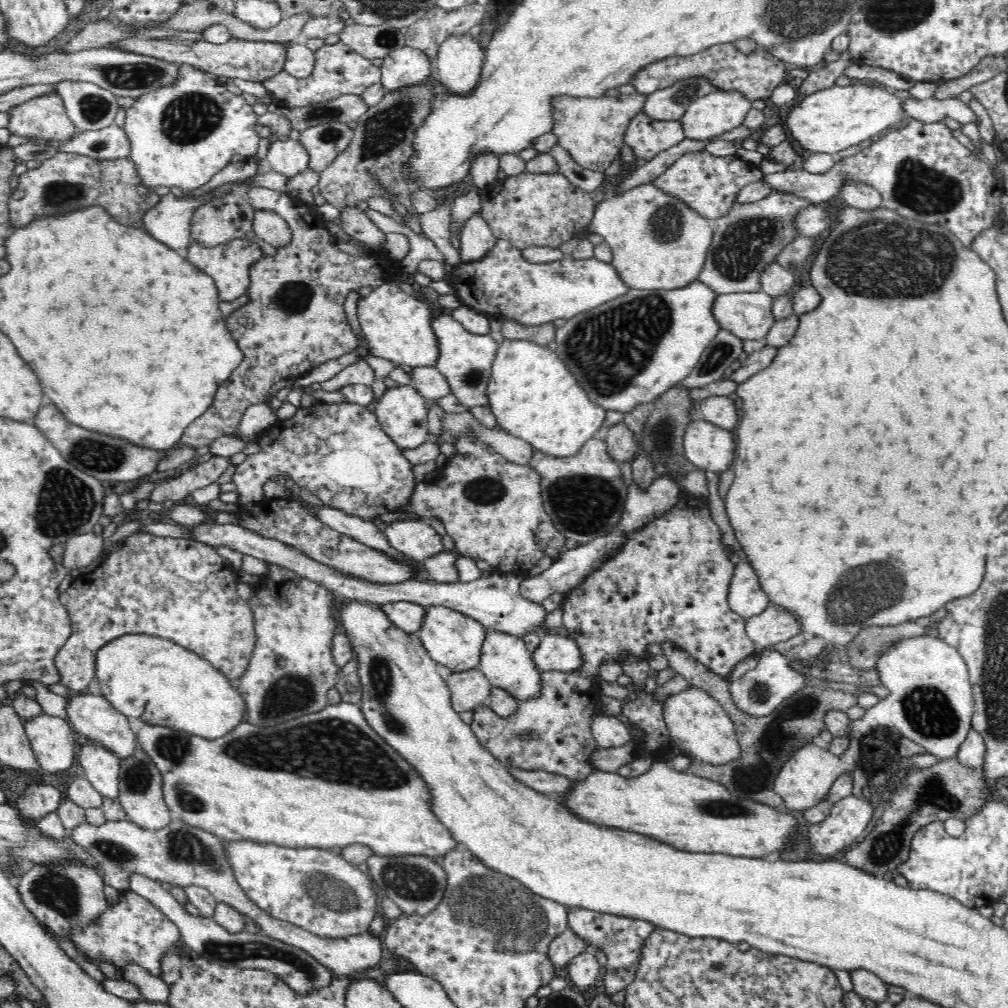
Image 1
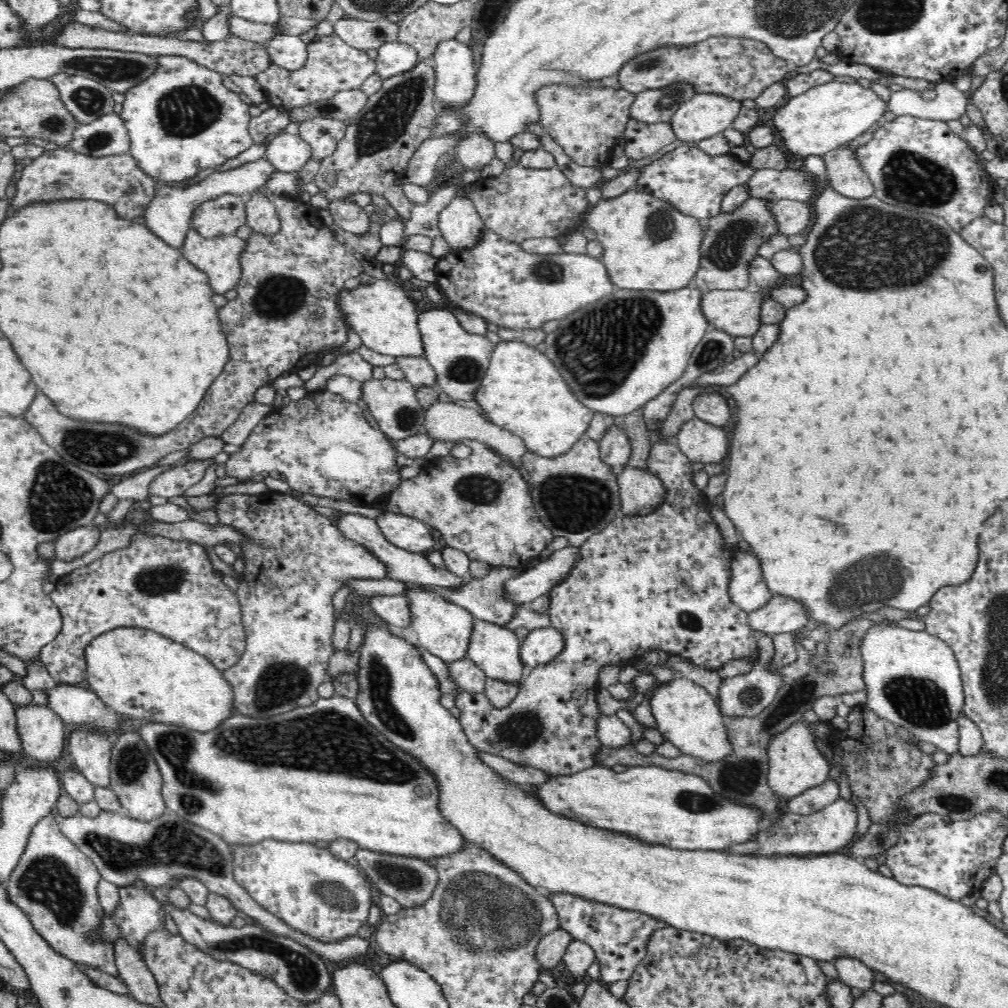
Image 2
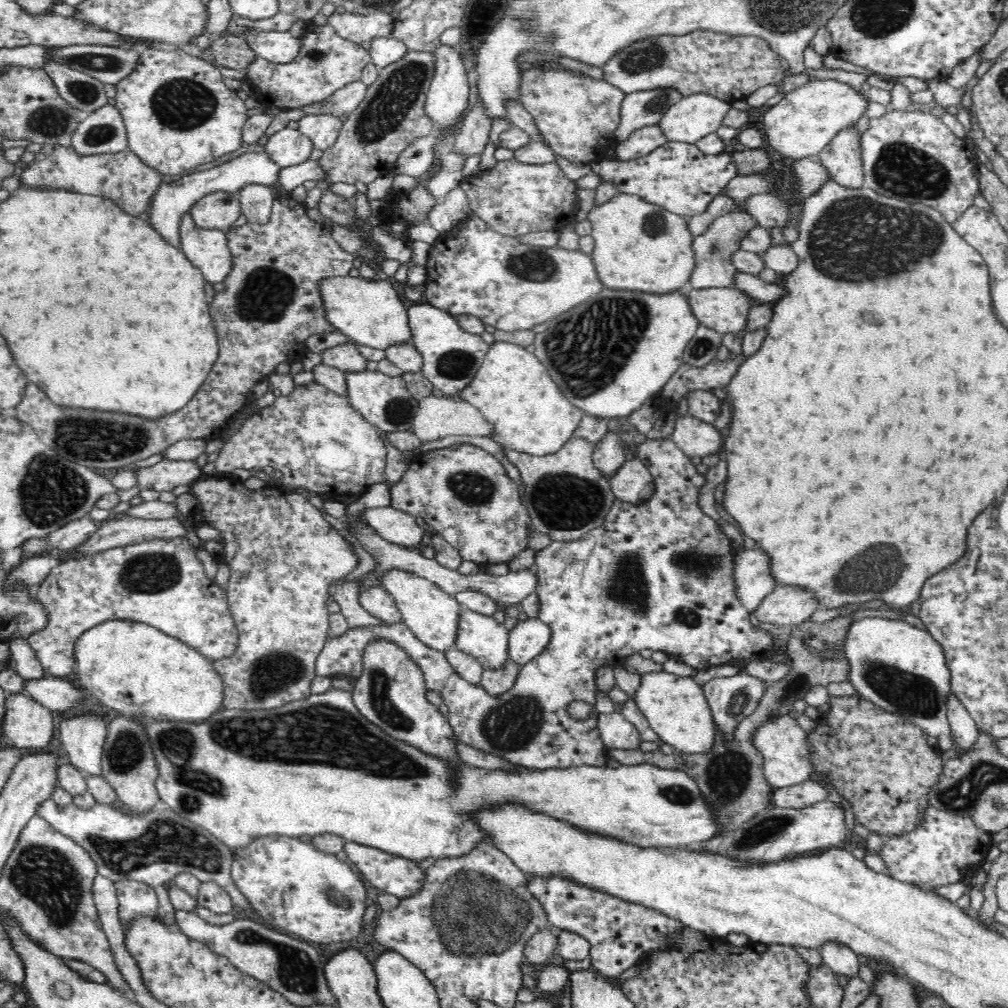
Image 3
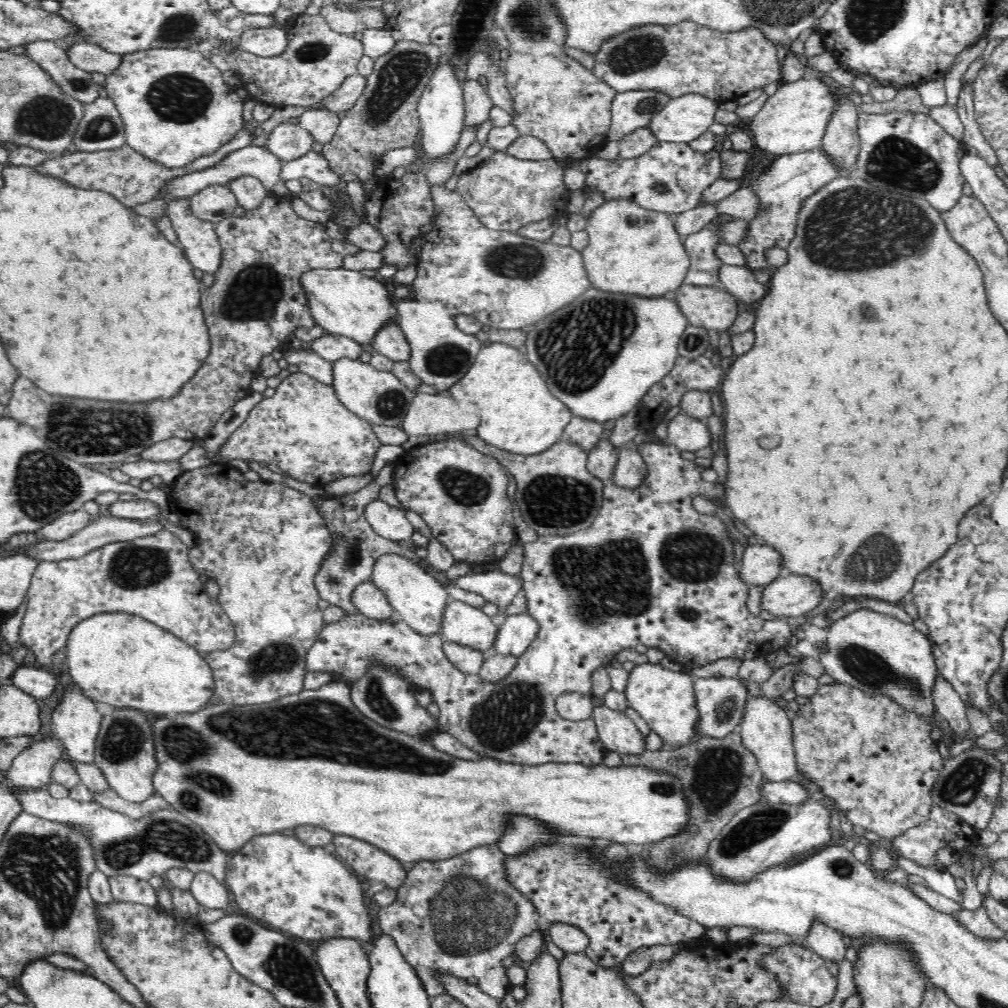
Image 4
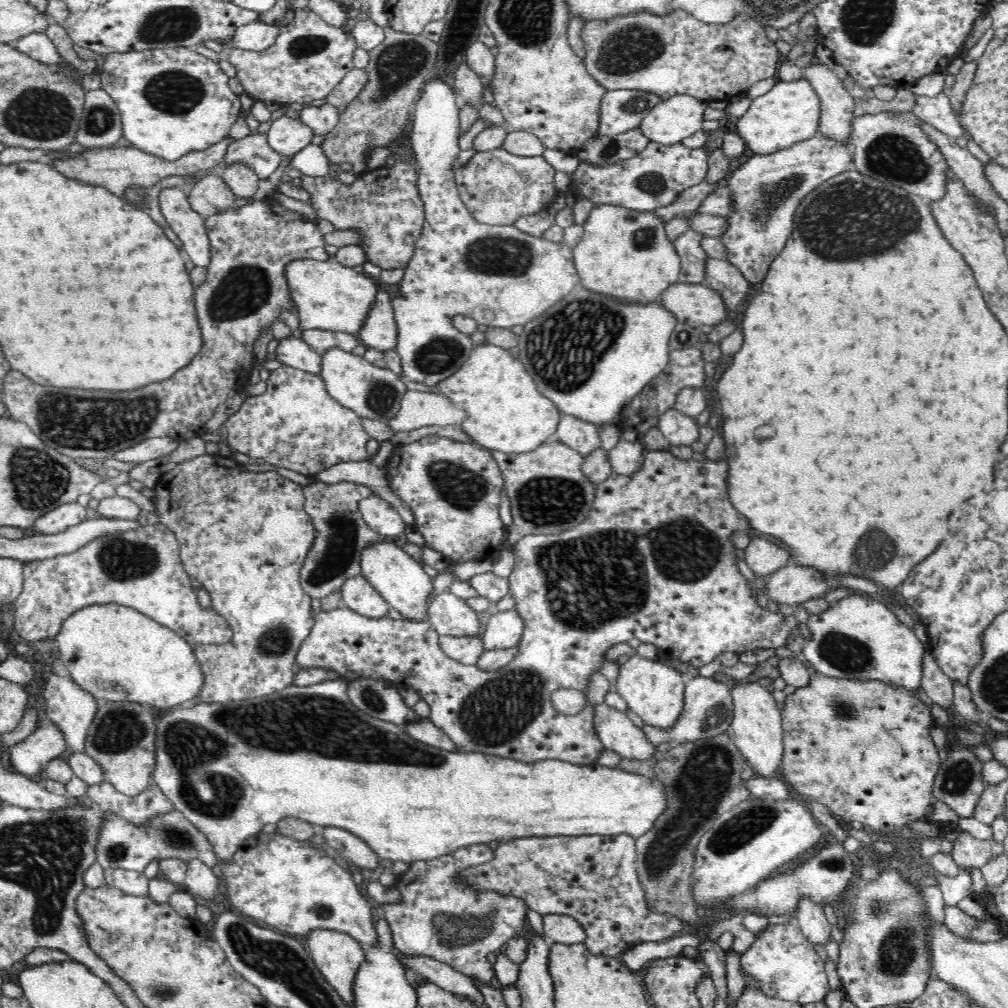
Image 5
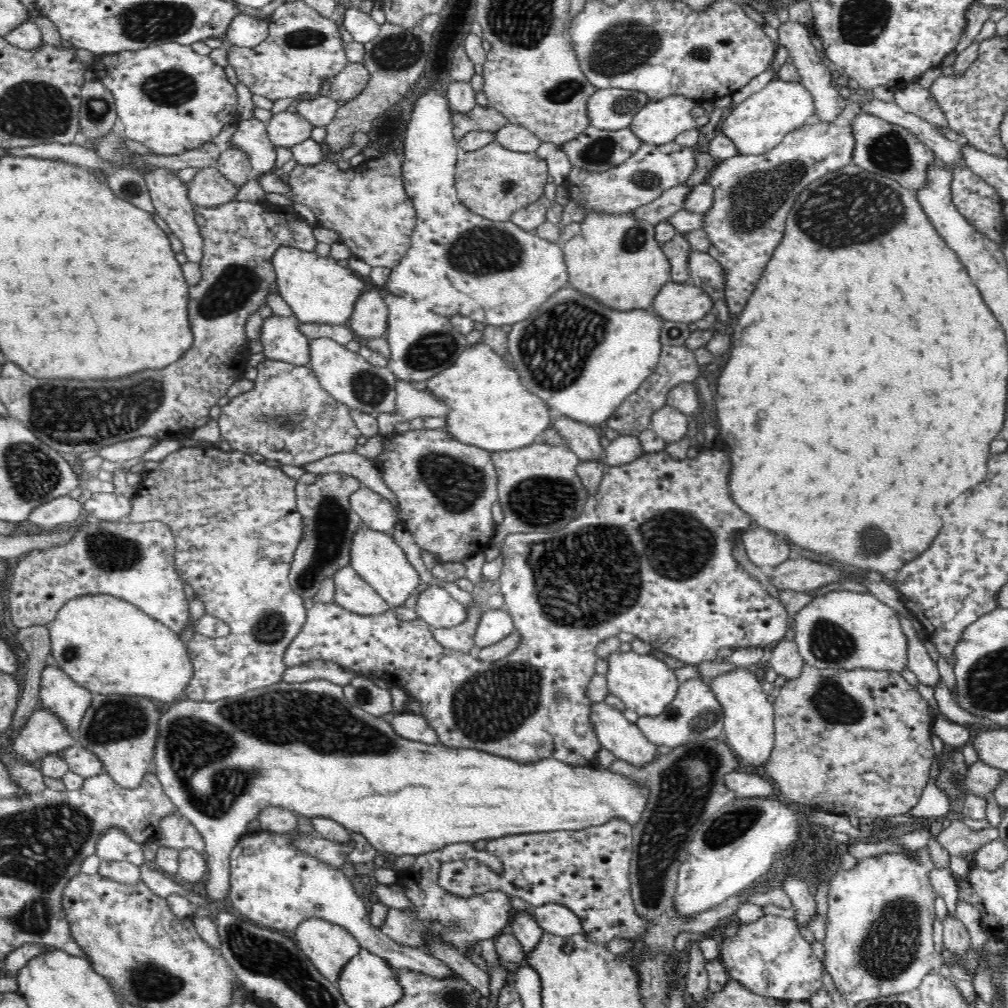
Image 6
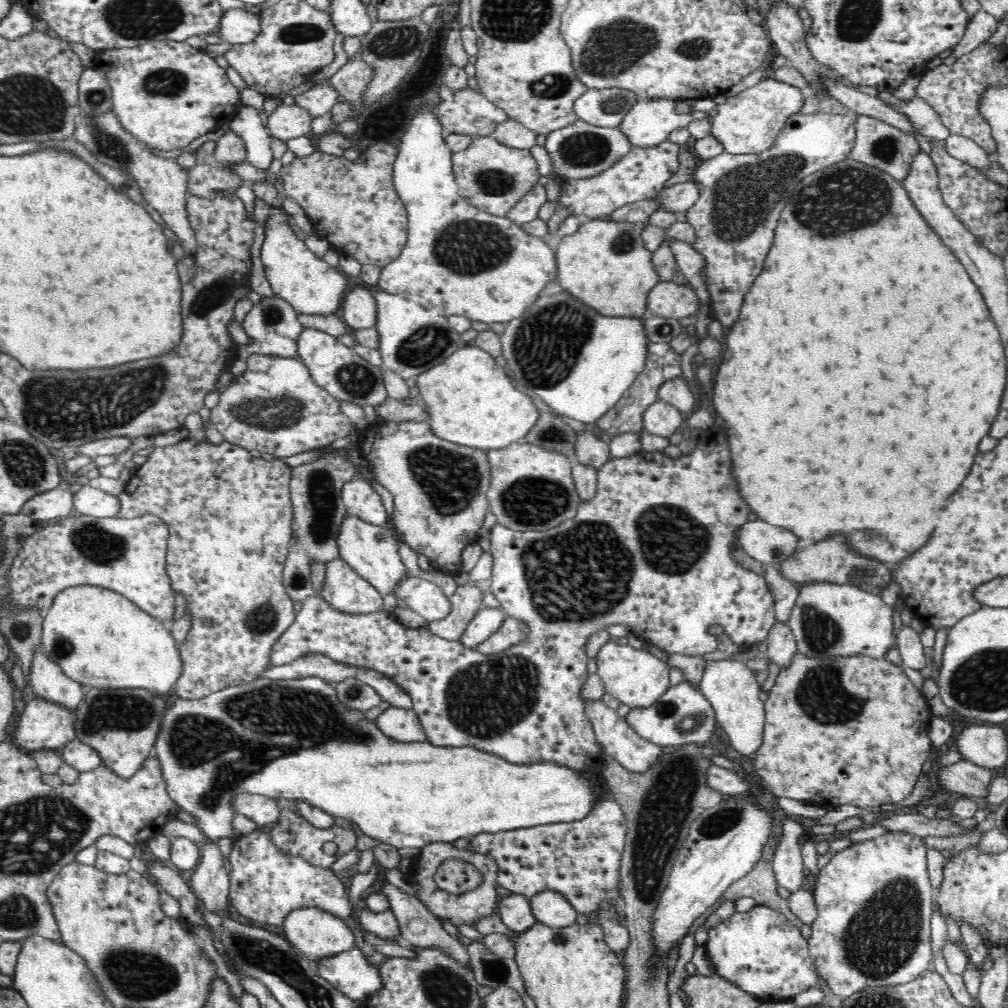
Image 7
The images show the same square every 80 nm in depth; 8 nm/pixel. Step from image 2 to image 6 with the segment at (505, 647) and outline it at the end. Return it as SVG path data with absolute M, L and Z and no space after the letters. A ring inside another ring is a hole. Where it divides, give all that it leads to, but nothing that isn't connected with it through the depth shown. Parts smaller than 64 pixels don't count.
M440 586L429 587L419 594L415 611L432 629L460 624L464 616L462 604Z

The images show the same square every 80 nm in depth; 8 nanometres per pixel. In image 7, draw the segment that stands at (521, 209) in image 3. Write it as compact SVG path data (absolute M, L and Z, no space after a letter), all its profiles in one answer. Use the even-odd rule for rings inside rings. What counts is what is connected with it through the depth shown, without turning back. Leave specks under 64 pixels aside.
M492 134L474 137L469 148L452 155L452 172L458 194L477 209L486 210L494 216L506 217L510 208L518 204L523 194L538 184L538 164L528 150L510 148L500 144Z

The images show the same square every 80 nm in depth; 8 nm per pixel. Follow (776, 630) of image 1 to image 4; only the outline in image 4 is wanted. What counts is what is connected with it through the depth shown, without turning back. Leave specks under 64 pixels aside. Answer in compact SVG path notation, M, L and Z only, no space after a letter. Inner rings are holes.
M783 573L763 588L761 610L764 616L796 619L817 612L823 591L820 581L806 573Z

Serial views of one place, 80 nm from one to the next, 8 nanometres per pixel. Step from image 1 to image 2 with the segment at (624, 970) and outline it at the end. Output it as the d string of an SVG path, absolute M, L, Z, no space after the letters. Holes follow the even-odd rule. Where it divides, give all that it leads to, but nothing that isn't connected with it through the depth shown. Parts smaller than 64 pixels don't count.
M545 892L550 901L558 926L594 949L595 960L600 965L601 979L606 984L614 984L618 980L629 980L634 975L638 964L642 963L648 952L653 932L667 926L665 921L638 910L626 910L619 906L596 902L591 898L582 898L570 892Z

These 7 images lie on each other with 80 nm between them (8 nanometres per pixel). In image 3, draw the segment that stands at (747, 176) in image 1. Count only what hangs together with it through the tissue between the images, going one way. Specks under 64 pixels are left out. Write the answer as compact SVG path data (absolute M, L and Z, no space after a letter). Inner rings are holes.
M666 142L650 155L636 160L608 160L589 163L594 176L601 176L601 183L614 182L618 194L638 195L658 207L687 218L706 212L708 204L720 195L724 186L738 176L738 167L727 152L708 155L701 152L695 144Z

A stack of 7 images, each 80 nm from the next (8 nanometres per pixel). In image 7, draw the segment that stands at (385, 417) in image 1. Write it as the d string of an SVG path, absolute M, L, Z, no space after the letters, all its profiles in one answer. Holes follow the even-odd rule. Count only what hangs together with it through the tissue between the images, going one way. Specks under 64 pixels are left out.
M302 327L295 346L298 348L299 359L310 371L314 383L335 399L372 408L378 408L380 404L386 402L389 395L384 386L383 367L370 364L353 348L347 348L338 342L335 336L330 336L321 330Z

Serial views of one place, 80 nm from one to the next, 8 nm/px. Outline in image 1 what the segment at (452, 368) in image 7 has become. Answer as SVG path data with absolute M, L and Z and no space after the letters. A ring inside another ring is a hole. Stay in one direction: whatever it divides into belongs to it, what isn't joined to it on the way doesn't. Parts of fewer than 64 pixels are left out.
M505 339L497 351L490 381L487 382L486 402L502 430L526 440L533 450L555 457L574 456L586 440L602 429L607 411L590 404L558 356L529 340Z

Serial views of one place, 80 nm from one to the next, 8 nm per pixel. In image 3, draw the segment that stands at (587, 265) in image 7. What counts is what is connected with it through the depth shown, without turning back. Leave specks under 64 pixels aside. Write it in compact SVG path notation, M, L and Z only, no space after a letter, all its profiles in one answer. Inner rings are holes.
M614 195L608 202L594 206L587 214L587 219L594 237L594 250L590 258L602 286L617 291L638 291L655 295L687 288L695 262L694 249L691 247L694 234L690 233L685 217L648 203L638 198L638 195Z

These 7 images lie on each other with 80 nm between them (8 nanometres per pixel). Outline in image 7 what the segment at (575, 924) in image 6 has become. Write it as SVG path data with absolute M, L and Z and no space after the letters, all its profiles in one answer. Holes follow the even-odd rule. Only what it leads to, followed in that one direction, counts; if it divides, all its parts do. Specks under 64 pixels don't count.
M547 889L530 899L530 905L536 920L550 928L566 928L568 924L576 922L577 912L562 893Z

